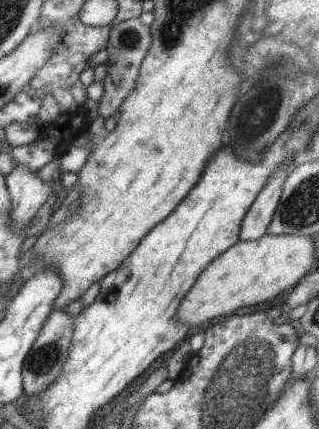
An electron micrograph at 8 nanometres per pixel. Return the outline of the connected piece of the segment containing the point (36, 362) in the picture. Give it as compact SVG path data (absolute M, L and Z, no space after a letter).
M56 308L51 310L46 321L40 328L40 333L36 341L32 343L32 347L28 351L21 368L21 387L24 395L37 395L50 387L50 382L58 377L64 361L68 356L68 347L72 339L74 329L74 317L66 313L64 308Z

